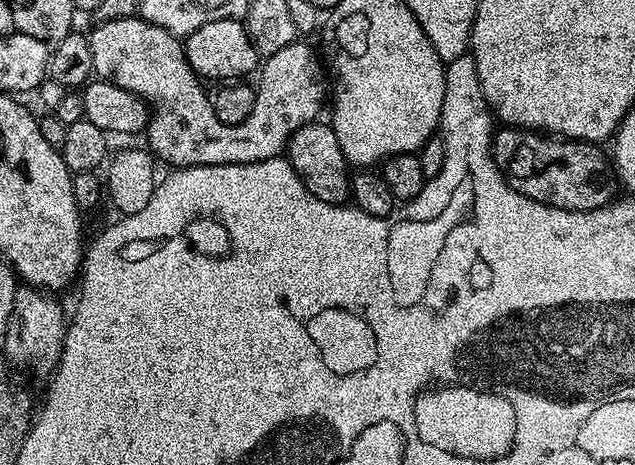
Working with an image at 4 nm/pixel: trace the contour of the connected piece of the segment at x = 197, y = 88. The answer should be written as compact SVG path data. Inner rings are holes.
M134 17L132 19L107 19L107 20L98 22L96 25L98 27L95 28L93 32L91 32L91 33L88 32L88 35L87 35L87 38L89 40L89 44L91 45L91 61L93 62L93 75L97 76L97 77L108 77L110 80L112 80L112 82L115 85L121 86L125 90L129 90L131 93L137 95L138 98L140 98L142 101L144 101L144 103L148 104L148 106L150 108L152 108L151 114L149 116L148 126L147 126L147 134L149 133L149 145L147 145L148 150L150 152L152 152L152 154L154 156L156 156L156 158L158 160L160 160L160 158L161 158L161 159L166 159L166 161L169 163L173 163L173 164L169 164L169 165L172 165L174 168L202 167L203 165L219 165L220 163L258 163L259 161L263 161L264 159L276 159L276 158L278 158L278 156L280 156L282 154L282 152L284 152L286 150L286 148L288 148L290 137L292 135L294 135L295 132L297 132L297 130L299 130L300 127L302 127L303 125L307 125L308 123L314 122L314 120L316 120L318 118L318 116L320 116L317 114L320 113L321 106L323 106L324 103L326 106L326 103L327 103L327 83L326 83L326 87L325 87L325 75L326 75L326 79L327 79L326 68L323 66L322 60L319 58L319 55L318 55L319 60L317 60L316 53L313 52L312 49L309 48L307 44L302 43L302 41L296 41L296 42L293 42L289 45L284 46L283 49L280 49L280 51L275 53L274 55L268 56L268 58L266 58L264 60L264 62L262 62L260 64L259 76L261 75L261 84L259 84L259 85L256 84L256 87L255 87L257 96L255 97L255 109L251 109L251 117L247 117L247 121L243 121L239 125L223 125L223 121L219 121L219 117L215 117L215 109L213 108L213 100L211 98L210 92L208 90L205 92L206 84L204 82L202 82L202 80L191 69L191 65L189 64L189 62L187 61L187 57L185 56L184 42L182 42L182 40L180 38L178 38L178 36L172 35L171 32L169 32L167 29L159 29L159 25L155 25L154 23L148 23L146 21L146 19L142 19L140 17Z

